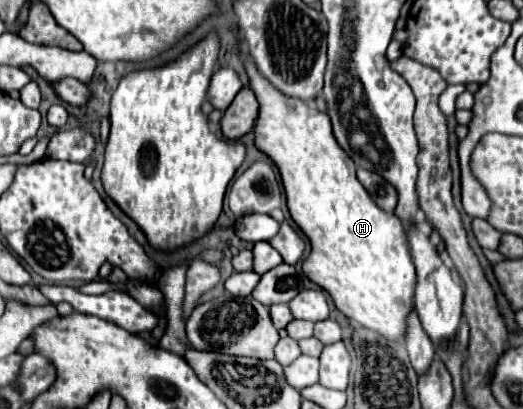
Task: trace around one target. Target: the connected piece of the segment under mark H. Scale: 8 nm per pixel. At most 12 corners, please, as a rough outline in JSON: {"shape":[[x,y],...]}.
{"shape":[[245,70],[255,144],[311,240],[305,276],[405,340],[403,222],[357,182],[327,114]]}

